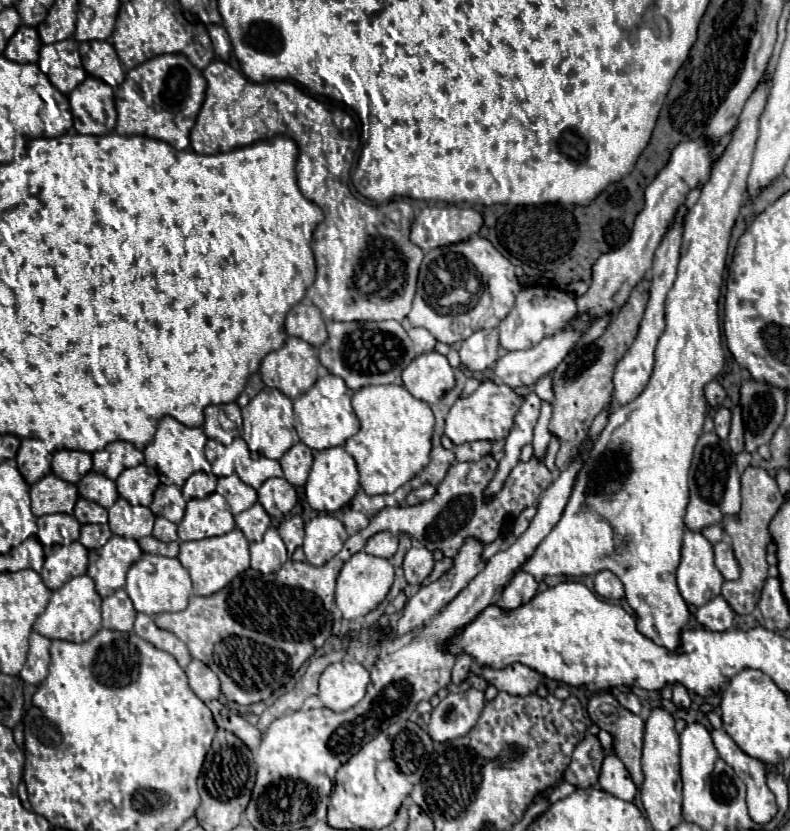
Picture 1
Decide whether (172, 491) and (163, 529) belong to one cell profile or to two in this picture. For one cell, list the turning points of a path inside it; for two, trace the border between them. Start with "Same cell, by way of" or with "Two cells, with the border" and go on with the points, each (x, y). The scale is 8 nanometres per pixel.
Two cells, with the border (157, 517), (162, 516), (162, 518), (166, 518), (166, 520), (170, 520), (170, 522), (174, 522), (174, 524), (177, 525)

